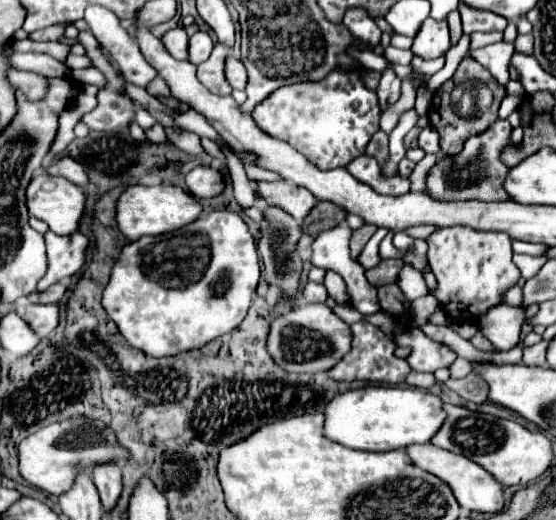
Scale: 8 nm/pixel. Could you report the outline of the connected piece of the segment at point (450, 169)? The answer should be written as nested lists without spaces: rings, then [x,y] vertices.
[[[497,120],[489,126],[487,132],[471,136],[463,150],[457,156],[447,156],[443,160],[437,160],[437,164],[431,168],[427,176],[427,194],[439,198],[439,200],[481,200],[481,202],[501,202],[509,200],[507,194],[503,194],[503,174],[507,174],[507,166],[499,162],[499,154],[503,146],[509,144],[509,132],[511,126],[507,120]]]

